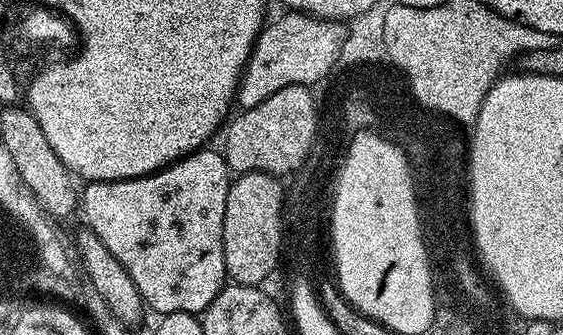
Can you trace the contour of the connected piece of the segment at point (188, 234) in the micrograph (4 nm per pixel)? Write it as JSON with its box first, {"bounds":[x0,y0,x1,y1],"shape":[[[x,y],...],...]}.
{"bounds":[80,150,232,316],"shape":[[[210,150],[194,151],[191,155],[185,155],[184,158],[179,159],[177,163],[171,163],[169,167],[164,167],[161,171],[153,171],[151,175],[145,175],[144,177],[121,179],[120,181],[100,181],[99,183],[87,182],[80,191],[80,211],[81,214],[86,214],[85,226],[94,231],[96,237],[108,247],[109,252],[120,261],[120,265],[127,270],[129,277],[135,282],[143,304],[149,310],[151,307],[152,310],[158,311],[159,316],[168,313],[198,315],[205,311],[208,305],[212,305],[212,301],[228,283],[222,238],[224,237],[224,205],[228,205],[228,189],[232,182],[232,172],[230,166],[226,164],[226,157],[223,152],[221,150]]]}

